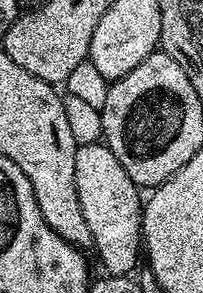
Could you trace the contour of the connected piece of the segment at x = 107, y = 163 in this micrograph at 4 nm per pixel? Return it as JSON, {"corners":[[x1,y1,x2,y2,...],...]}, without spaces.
{"corners":[[81,142,76,149,74,157,74,185,78,185,78,205,82,205,82,217,86,217,86,226,90,228,90,237,92,238,91,250,96,251,96,255,100,258,103,269,109,275,127,275,131,276,137,270,138,264,142,259,142,191,136,186,136,182,130,177,130,173,126,173,126,169,122,169,122,161,118,161,118,157,114,157,114,153,103,142,84,143]]}

